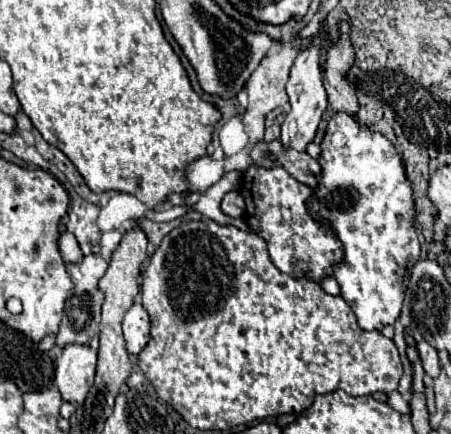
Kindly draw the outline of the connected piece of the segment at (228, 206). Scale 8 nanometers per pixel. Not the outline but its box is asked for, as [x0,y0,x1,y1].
[222,191,246,217]

